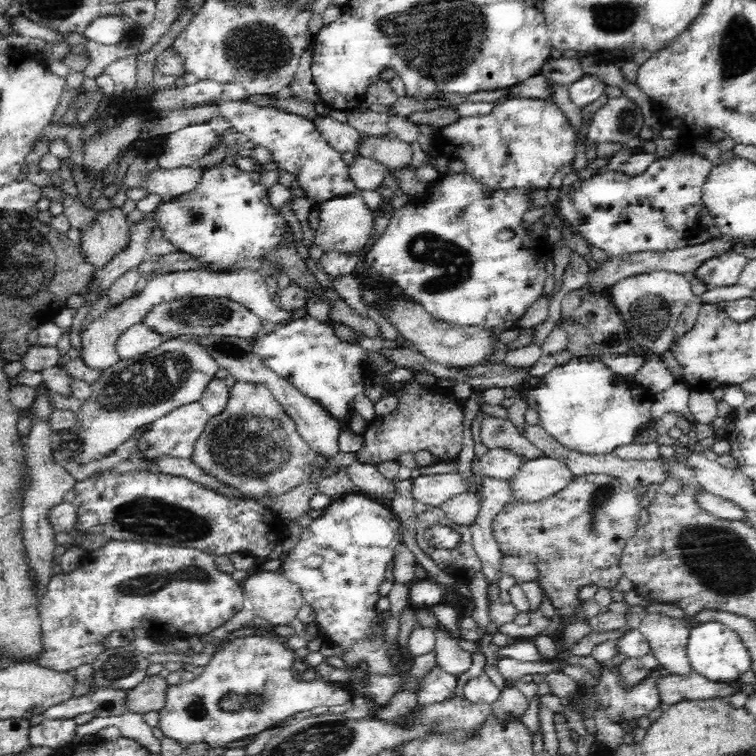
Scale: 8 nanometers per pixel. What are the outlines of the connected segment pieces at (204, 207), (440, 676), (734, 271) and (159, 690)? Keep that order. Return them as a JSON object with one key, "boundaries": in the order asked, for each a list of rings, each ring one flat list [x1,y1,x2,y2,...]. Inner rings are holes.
{"boundaries":[[[229,160,210,166,204,176,199,176,198,183,186,194,175,195,174,198,162,201,154,209,155,224,164,230,164,238,176,244,178,251,190,254,208,270,214,265,216,270,211,272,238,272,238,270,251,270,251,272,262,272,264,276,268,274,278,274,282,268,276,266,271,260,267,260,272,248,276,248,282,240,282,236,290,230,288,222,280,218,280,211,272,208,268,201,267,192,260,183,260,174,256,171,242,172]],[[436,666,421,680,415,704,424,708,426,705,445,701,454,694,456,684,458,684,458,676,448,674]],[[727,251,725,254,706,259,692,274,707,287,732,286,738,284,739,274,749,261,742,254]],[[148,675,140,684,128,689,126,694,126,709,138,714,159,712,164,704,164,691,169,686,166,679,160,675]]]}

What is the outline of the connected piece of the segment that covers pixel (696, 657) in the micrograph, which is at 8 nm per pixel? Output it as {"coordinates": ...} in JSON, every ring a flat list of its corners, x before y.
{"coordinates":[[718,621,699,623,689,628,687,636,687,657,689,658,693,673,701,674,712,682,736,682,740,674,750,670,750,653,742,644,738,633,726,624]]}

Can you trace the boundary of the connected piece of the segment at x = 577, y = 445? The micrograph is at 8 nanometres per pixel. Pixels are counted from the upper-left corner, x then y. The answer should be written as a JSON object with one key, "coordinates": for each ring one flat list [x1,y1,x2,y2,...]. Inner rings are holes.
{"coordinates":[[573,356,567,363,546,373,541,382,527,393,526,401,530,408,538,411,542,428,565,448,582,452,584,457,608,457,618,449,632,445,634,436,642,430,642,426,652,422,644,392,648,391,641,386,630,388,630,382,615,382,615,373,600,358]]}

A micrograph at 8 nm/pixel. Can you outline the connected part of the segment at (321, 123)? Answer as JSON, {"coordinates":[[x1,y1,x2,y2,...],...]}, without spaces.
{"coordinates":[[315,115,314,126,318,132,334,147,334,150,345,152,355,151,355,146,361,141,360,132,347,122,333,120,330,116]]}

